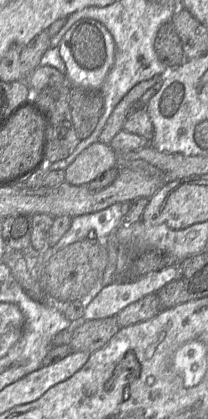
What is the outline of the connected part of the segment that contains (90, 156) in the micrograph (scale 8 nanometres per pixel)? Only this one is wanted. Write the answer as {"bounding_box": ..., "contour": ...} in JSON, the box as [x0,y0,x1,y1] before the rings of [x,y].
{"bounding_box":[66,142,116,186],"contour":[[[95,142],[66,168],[66,182],[77,186],[87,185],[116,166],[116,153],[110,145]]]}

